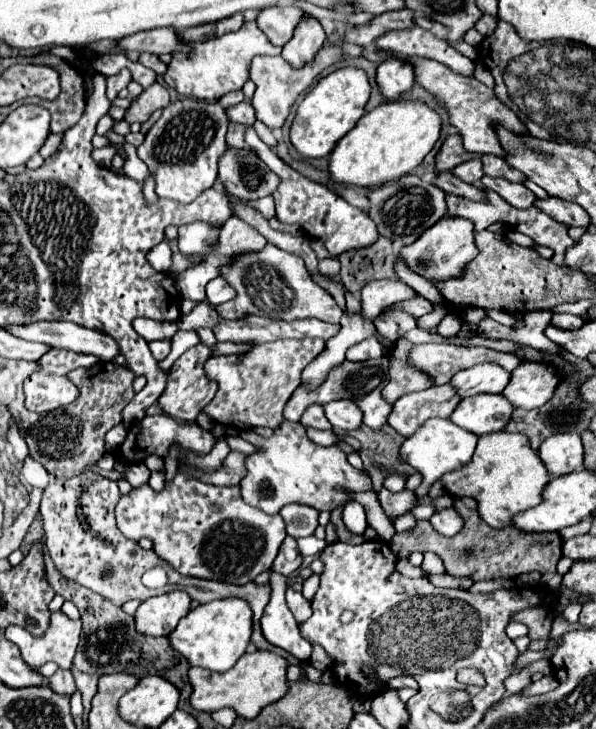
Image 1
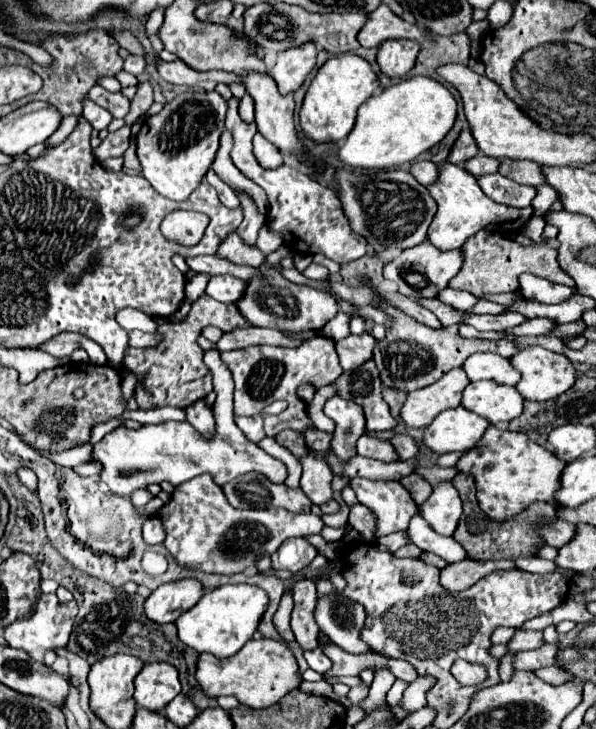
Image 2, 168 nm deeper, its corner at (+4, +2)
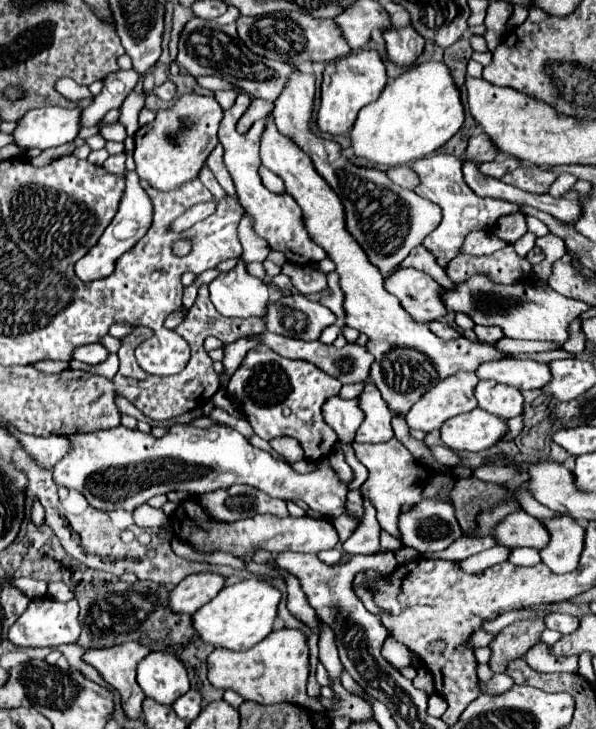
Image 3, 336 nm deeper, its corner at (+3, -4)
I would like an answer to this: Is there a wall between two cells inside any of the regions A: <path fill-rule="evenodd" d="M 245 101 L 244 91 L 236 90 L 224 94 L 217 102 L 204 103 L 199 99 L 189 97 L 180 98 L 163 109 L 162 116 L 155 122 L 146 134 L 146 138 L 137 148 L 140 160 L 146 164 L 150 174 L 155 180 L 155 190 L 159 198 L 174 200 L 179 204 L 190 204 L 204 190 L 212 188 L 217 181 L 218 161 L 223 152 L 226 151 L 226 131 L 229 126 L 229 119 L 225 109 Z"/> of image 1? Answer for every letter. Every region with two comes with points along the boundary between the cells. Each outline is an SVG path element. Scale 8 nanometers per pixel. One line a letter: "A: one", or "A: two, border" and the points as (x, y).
A: one

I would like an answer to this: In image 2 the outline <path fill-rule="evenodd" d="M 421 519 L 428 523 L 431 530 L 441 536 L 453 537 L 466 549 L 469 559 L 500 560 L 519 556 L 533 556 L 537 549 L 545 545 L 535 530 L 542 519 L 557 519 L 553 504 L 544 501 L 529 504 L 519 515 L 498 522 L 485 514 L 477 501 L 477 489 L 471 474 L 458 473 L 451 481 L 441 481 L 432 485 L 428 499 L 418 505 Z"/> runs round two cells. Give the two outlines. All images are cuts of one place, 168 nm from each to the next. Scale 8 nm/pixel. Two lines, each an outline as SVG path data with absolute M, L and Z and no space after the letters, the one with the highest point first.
M458 473L451 482L459 493L463 505L463 512L453 538L466 549L469 559L486 561L533 556L539 547L545 545L544 540L536 532L535 525L542 519L557 519L557 511L555 511L553 504L537 501L537 503L529 504L529 507L523 508L519 515L498 522L490 519L480 508L477 501L476 483L471 474Z
M441 481L432 485L428 499L418 505L421 519L431 530L441 536L453 537L463 512L463 505L451 481Z

